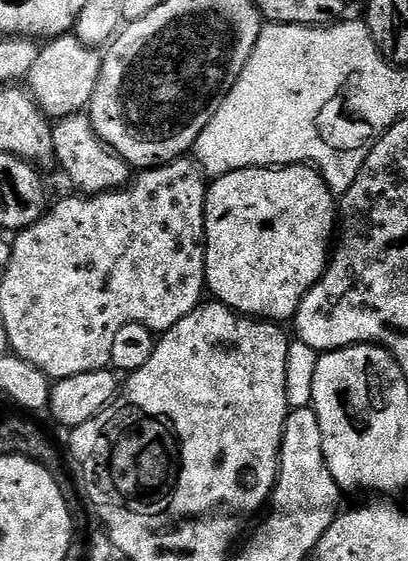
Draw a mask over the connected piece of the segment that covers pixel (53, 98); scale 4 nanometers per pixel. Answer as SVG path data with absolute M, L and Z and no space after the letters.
M62 36L41 46L27 79L33 99L50 119L60 120L68 114L80 114L86 109L99 80L102 55L94 47L85 46L75 36Z

